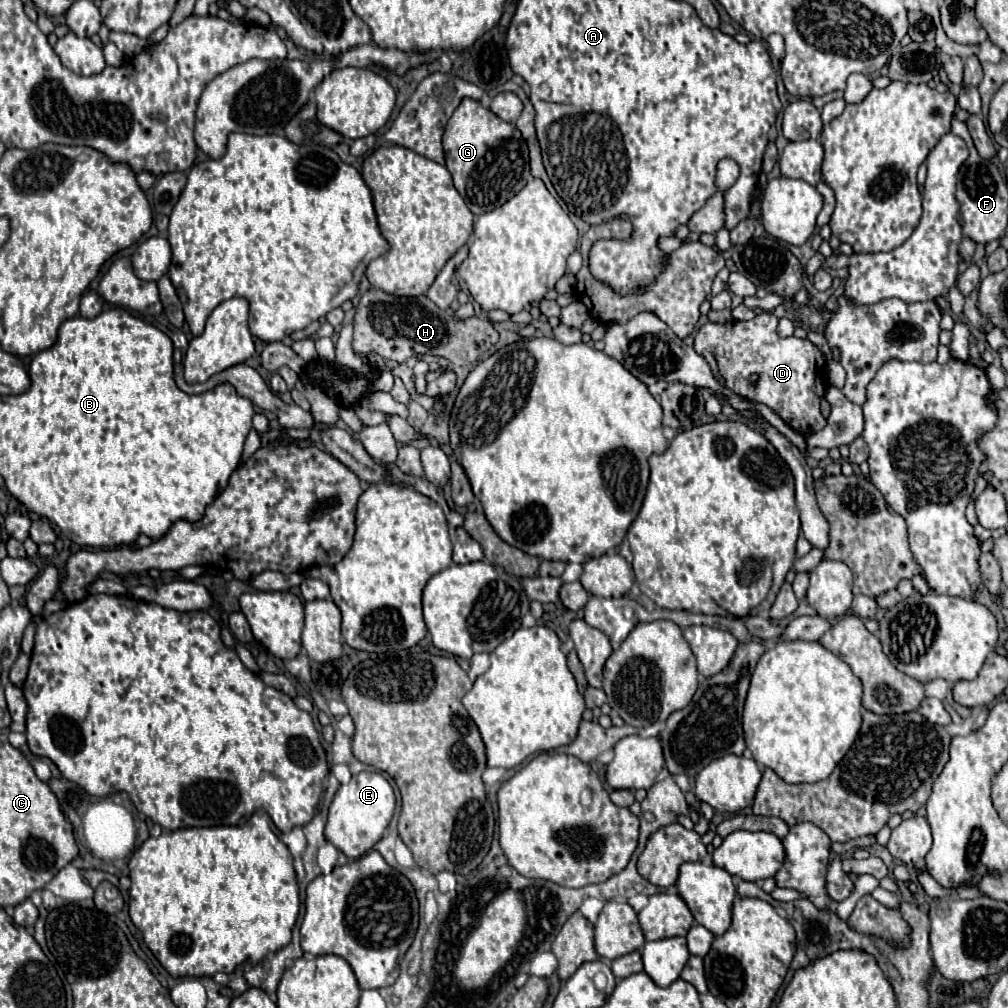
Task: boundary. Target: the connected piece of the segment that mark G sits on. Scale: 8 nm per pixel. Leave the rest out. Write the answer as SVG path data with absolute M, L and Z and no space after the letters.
M464 99L444 129L446 169L452 175L456 191L464 197L474 215L488 213L508 197L514 197L530 179L528 147L516 125L502 121L490 109L484 109L474 99Z

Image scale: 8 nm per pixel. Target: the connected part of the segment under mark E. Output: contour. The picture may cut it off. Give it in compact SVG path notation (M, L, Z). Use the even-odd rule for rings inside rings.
M362 771L354 775L350 783L340 785L340 789L336 791L330 811L328 811L324 835L346 857L358 859L382 839L394 815L394 807L396 807L396 799L394 799L394 791L390 783L376 771Z

